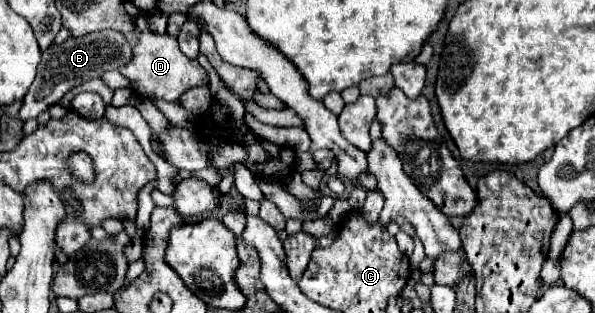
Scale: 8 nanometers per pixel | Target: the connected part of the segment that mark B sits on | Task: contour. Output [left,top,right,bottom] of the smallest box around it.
[17,30,133,122]

